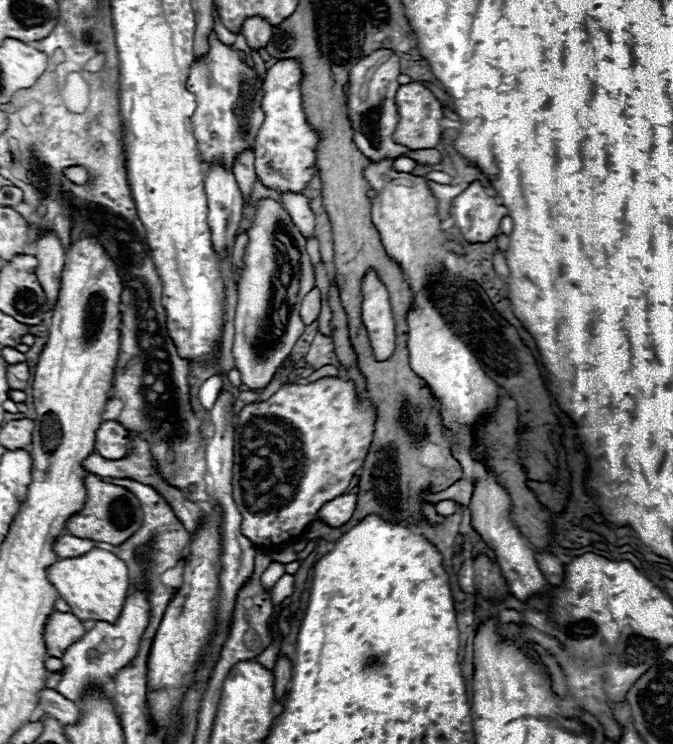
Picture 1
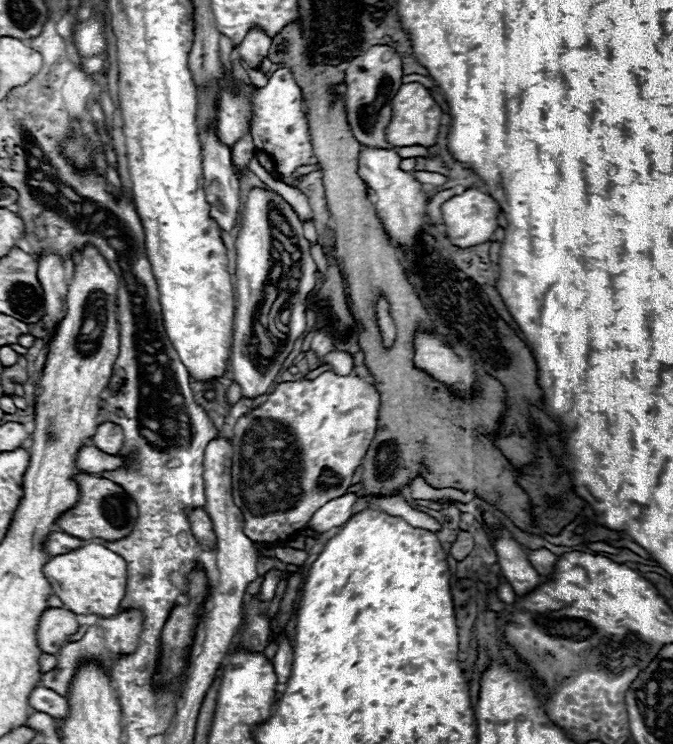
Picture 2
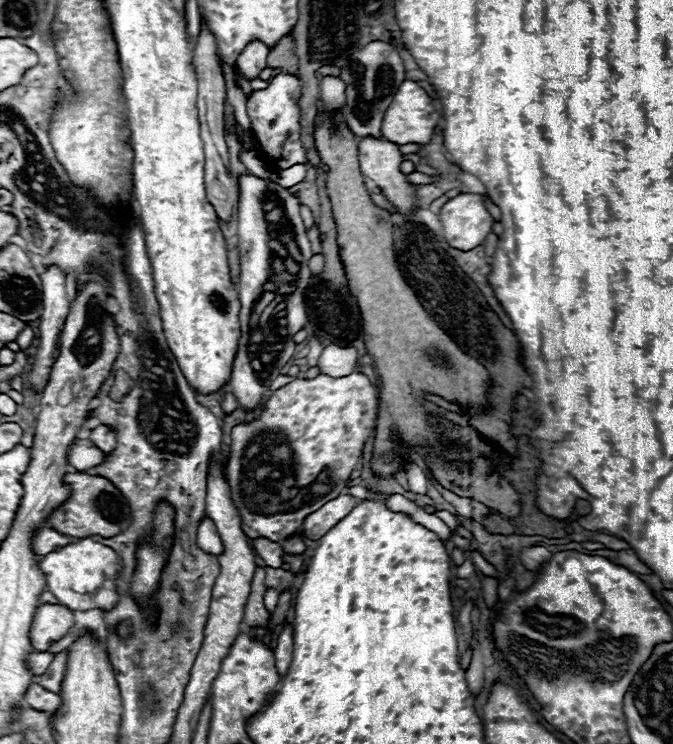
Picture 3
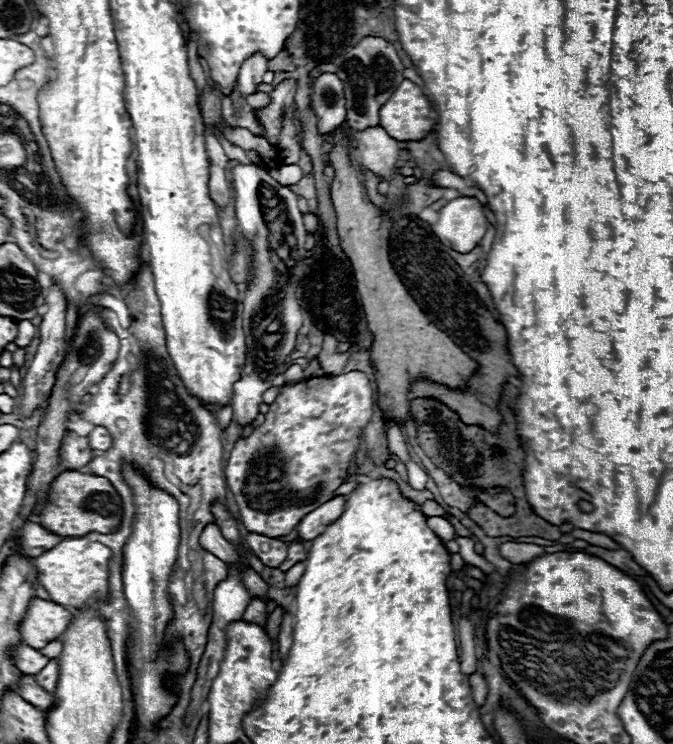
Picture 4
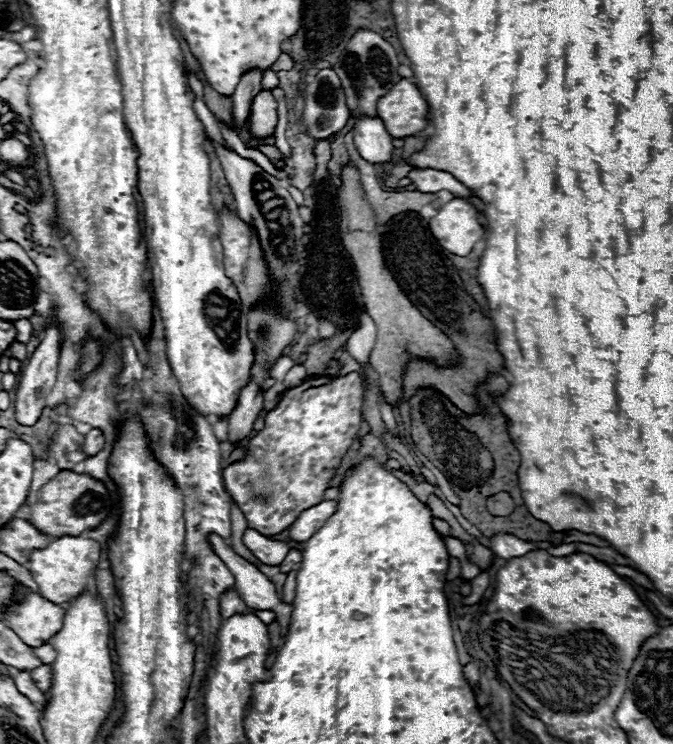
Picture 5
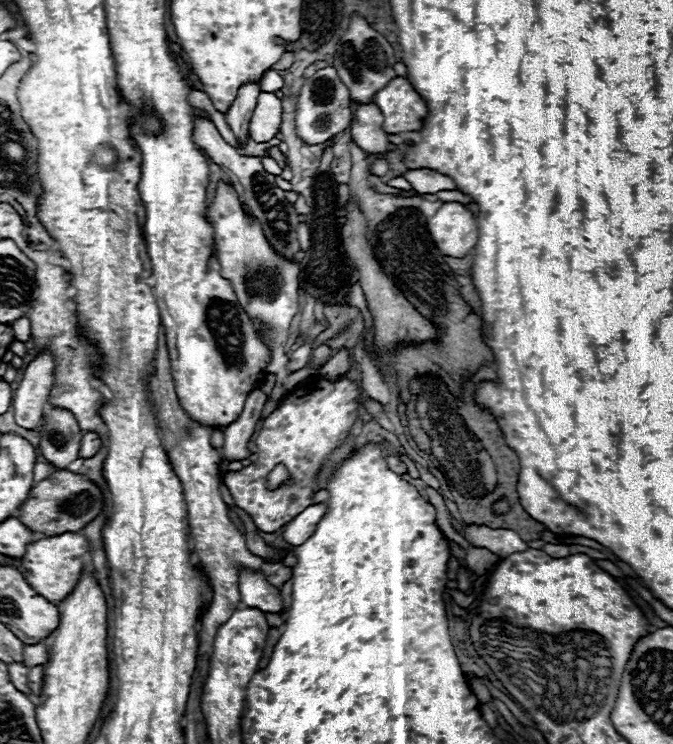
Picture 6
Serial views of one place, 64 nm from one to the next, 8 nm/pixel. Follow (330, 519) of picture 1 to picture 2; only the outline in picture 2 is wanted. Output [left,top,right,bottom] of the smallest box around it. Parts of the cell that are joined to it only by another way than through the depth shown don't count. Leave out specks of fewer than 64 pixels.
[308,492,358,534]

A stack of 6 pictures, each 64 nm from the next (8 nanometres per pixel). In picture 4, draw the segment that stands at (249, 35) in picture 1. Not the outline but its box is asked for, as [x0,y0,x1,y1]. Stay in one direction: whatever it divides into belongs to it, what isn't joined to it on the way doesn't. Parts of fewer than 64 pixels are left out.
[238,54,266,98]

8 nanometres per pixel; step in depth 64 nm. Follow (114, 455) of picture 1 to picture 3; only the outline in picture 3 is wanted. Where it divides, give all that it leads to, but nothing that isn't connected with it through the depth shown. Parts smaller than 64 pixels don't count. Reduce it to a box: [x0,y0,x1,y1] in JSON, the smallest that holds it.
[90,426,118,452]

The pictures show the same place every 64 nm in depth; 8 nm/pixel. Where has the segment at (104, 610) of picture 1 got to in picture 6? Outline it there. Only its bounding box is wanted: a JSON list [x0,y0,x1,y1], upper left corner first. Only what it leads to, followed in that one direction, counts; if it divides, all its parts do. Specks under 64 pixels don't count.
[20,532,88,602]

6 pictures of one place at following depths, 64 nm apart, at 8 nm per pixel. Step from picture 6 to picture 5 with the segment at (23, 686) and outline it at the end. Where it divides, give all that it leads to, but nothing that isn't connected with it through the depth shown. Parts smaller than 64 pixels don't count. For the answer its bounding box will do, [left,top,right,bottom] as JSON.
[12,670,48,706]

